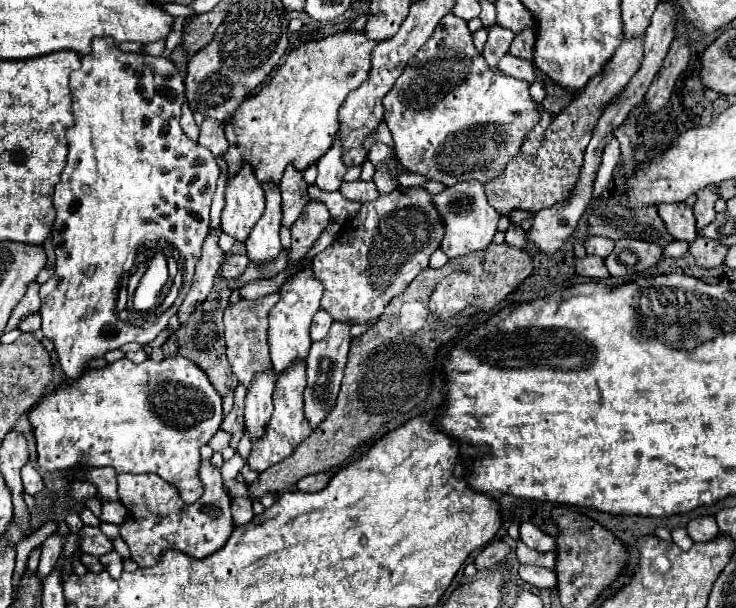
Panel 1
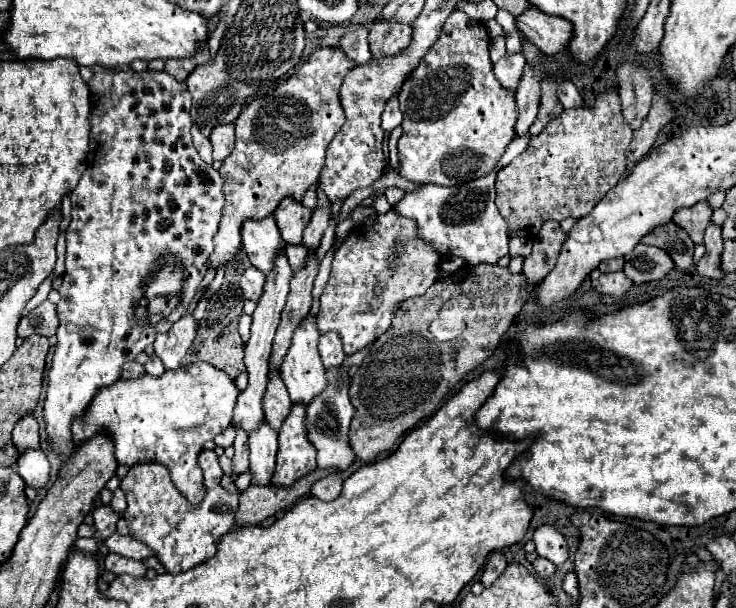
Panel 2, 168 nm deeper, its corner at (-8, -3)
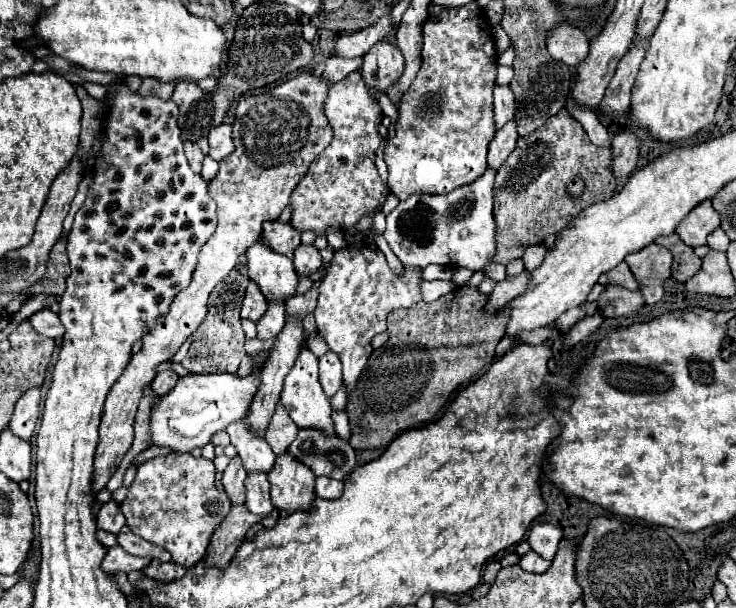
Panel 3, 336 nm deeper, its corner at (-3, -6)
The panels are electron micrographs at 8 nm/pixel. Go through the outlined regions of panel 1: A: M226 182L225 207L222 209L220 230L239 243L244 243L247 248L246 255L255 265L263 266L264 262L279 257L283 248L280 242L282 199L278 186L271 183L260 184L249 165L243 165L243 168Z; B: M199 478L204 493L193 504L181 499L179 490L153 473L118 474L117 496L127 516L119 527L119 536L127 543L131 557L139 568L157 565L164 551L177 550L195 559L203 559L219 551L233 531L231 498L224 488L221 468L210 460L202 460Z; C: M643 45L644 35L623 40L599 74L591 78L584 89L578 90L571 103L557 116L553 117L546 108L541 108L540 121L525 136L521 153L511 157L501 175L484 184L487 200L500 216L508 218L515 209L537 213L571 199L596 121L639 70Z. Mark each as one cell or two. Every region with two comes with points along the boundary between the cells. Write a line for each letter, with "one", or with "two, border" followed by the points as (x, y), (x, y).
A: two, border (262, 184), (263, 200), (265, 202), (263, 212), (244, 243)
B: one
C: two, border (553, 117), (543, 133), (543, 138), (538, 148), (529, 155), (521, 153)

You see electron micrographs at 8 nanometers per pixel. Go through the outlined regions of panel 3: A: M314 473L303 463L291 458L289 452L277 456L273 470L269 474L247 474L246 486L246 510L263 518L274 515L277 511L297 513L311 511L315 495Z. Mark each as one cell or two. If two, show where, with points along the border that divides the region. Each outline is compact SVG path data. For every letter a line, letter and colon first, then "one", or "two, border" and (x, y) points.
A: two, border (267, 474), (268, 494), (271, 505), (276, 511)

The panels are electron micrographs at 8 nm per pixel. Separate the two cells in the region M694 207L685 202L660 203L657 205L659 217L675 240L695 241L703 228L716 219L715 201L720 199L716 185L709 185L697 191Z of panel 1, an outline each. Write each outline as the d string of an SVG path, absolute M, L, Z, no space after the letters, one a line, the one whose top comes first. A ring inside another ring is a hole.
M709 185L697 191L697 199L693 208L696 219L697 234L701 234L703 228L710 225L716 219L716 211L714 209L715 201L720 199L716 185Z
M685 202L660 203L657 205L659 217L675 240L691 244L697 238L696 219L691 206Z

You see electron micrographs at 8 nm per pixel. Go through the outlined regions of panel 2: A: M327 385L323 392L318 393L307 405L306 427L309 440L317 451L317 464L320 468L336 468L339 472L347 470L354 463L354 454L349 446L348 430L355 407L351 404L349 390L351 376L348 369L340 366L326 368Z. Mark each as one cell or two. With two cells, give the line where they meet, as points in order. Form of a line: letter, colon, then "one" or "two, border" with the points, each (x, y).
A: one

